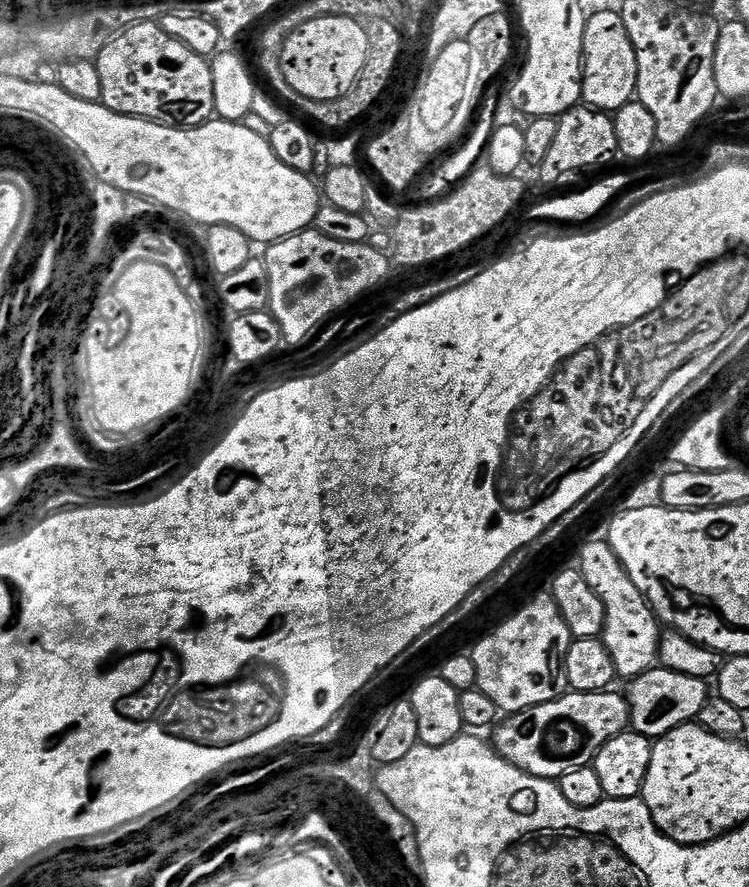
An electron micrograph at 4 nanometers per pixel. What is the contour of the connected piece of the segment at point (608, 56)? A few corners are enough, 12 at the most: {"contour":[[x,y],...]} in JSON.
{"contour":[[619,11],[584,21],[582,100],[636,100],[638,58]]}

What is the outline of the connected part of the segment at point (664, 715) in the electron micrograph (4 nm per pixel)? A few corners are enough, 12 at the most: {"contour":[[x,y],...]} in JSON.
{"contour":[[661,666],[631,677],[631,731],[665,736],[693,723],[703,679]]}

